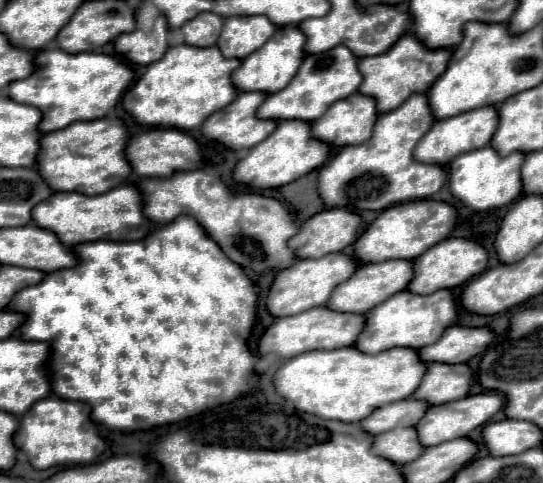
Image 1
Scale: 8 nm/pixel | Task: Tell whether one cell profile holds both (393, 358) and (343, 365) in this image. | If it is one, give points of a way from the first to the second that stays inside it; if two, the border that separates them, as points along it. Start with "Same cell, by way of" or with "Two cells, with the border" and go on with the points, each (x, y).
Same cell, by way of (363, 376), (345, 370)

